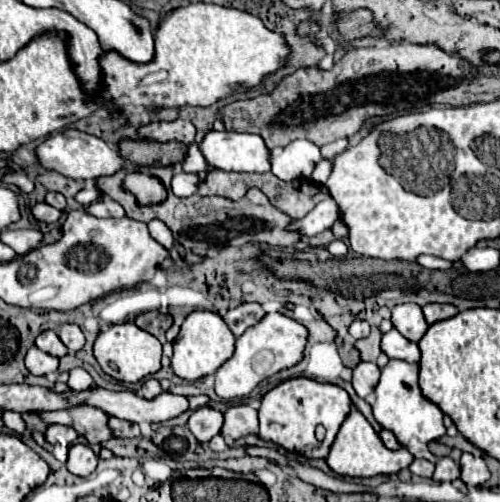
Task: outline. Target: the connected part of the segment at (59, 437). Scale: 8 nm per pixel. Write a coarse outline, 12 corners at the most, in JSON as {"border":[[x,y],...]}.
{"border":[[49,425],[45,439],[69,447],[77,431],[65,425]]}

